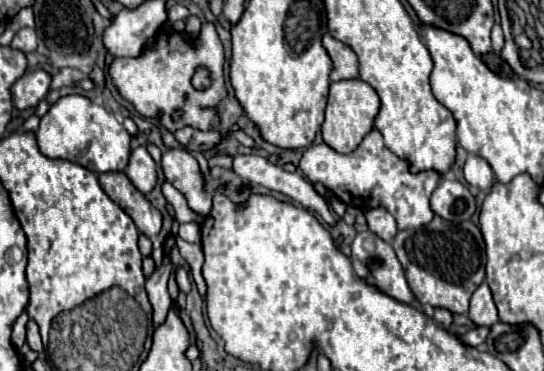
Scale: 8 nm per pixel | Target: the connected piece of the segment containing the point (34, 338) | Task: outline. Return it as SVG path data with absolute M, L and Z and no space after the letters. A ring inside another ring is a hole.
M29 319L27 323L27 343L33 351L43 351L43 345L41 345L41 335L39 335L39 329L37 329L37 323L33 319Z

